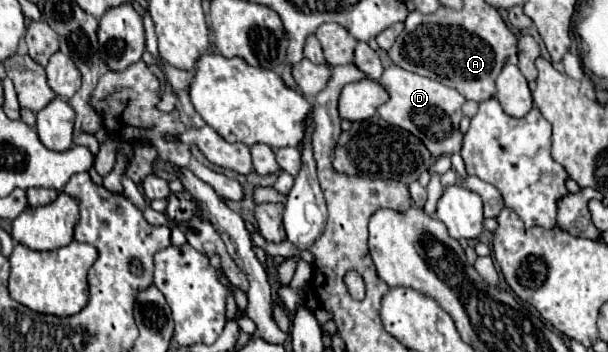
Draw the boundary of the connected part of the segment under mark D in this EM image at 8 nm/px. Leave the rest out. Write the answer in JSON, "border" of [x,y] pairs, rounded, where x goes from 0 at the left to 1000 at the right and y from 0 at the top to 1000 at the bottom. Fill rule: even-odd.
{"border":[[[650,182],[630,205],[623,233],[637,250],[643,273],[640,290],[620,307],[620,324],[633,347],[646,358],[660,358],[663,369],[673,369],[679,386],[686,386],[699,409],[699,420],[709,432],[712,449],[722,449],[729,438],[745,443],[758,426],[762,375],[755,369],[755,347],[762,335],[758,301],[765,278],[748,250],[738,250],[719,227],[669,205]]]}

